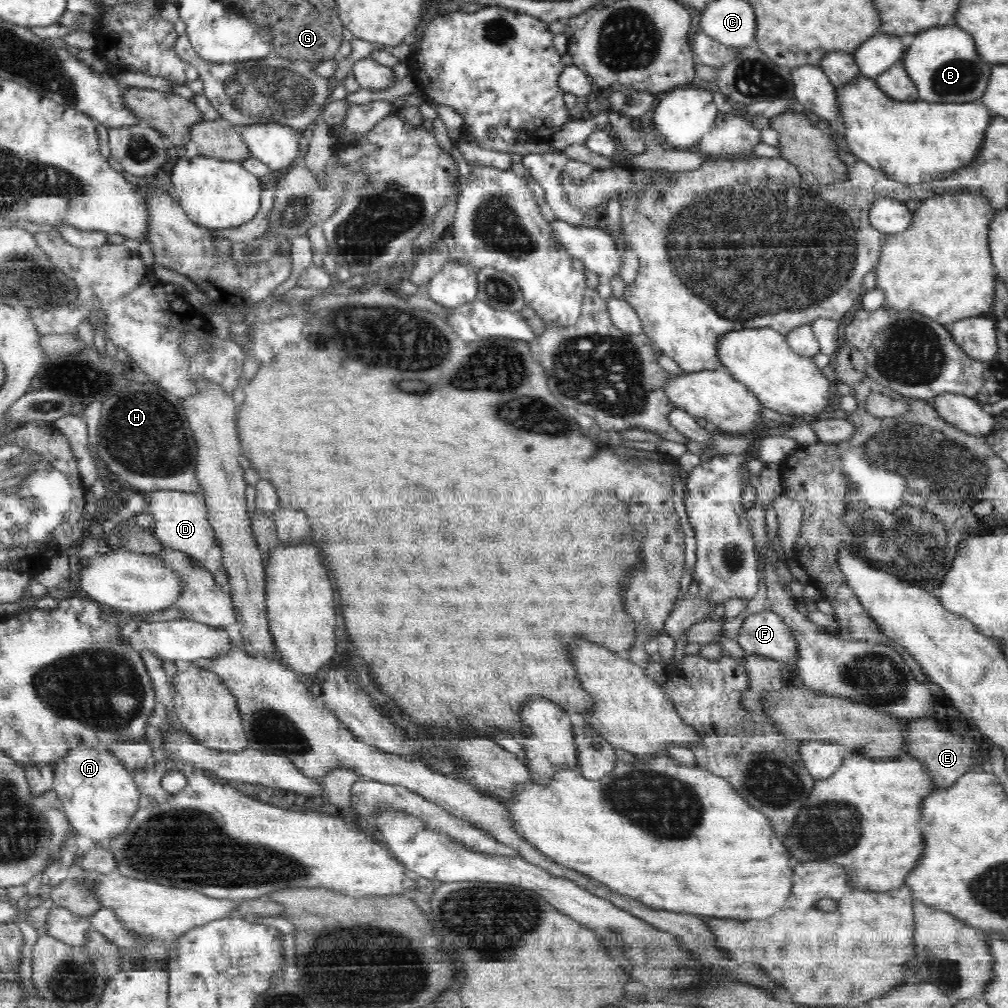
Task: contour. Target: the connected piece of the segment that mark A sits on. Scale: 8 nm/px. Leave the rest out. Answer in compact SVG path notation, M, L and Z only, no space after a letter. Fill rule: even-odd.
M76 745L70 747L58 760L53 761L52 766L54 768L53 789L61 800L68 822L78 835L91 838L94 843L103 846L107 840L114 839L115 835L120 835L126 830L131 816L139 808L141 794L133 777L134 770L126 767L117 755L106 747Z

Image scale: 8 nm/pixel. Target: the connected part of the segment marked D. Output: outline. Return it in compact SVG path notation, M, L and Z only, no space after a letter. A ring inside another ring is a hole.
M154 490L144 492L145 512L154 519L153 535L165 546L185 553L198 567L204 567L213 573L214 579L221 586L228 585L228 573L222 559L222 548L208 518L205 495L180 490Z

